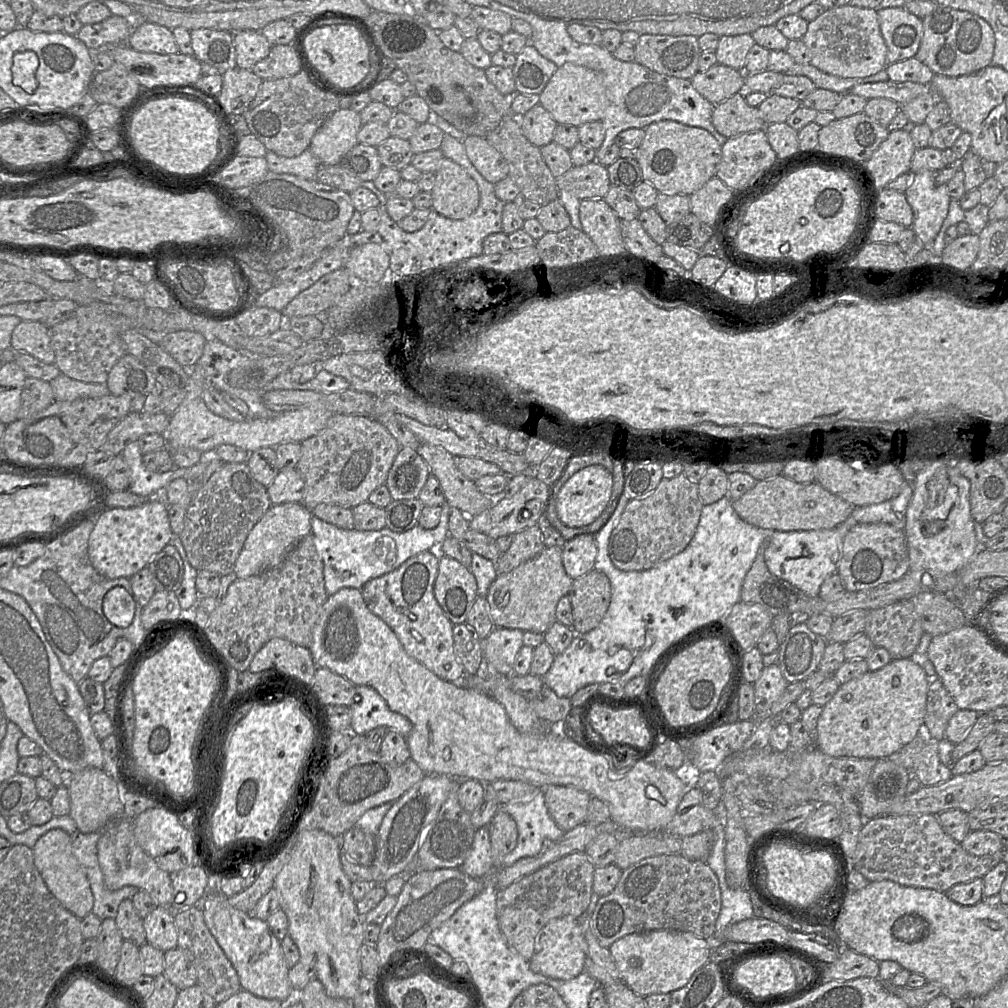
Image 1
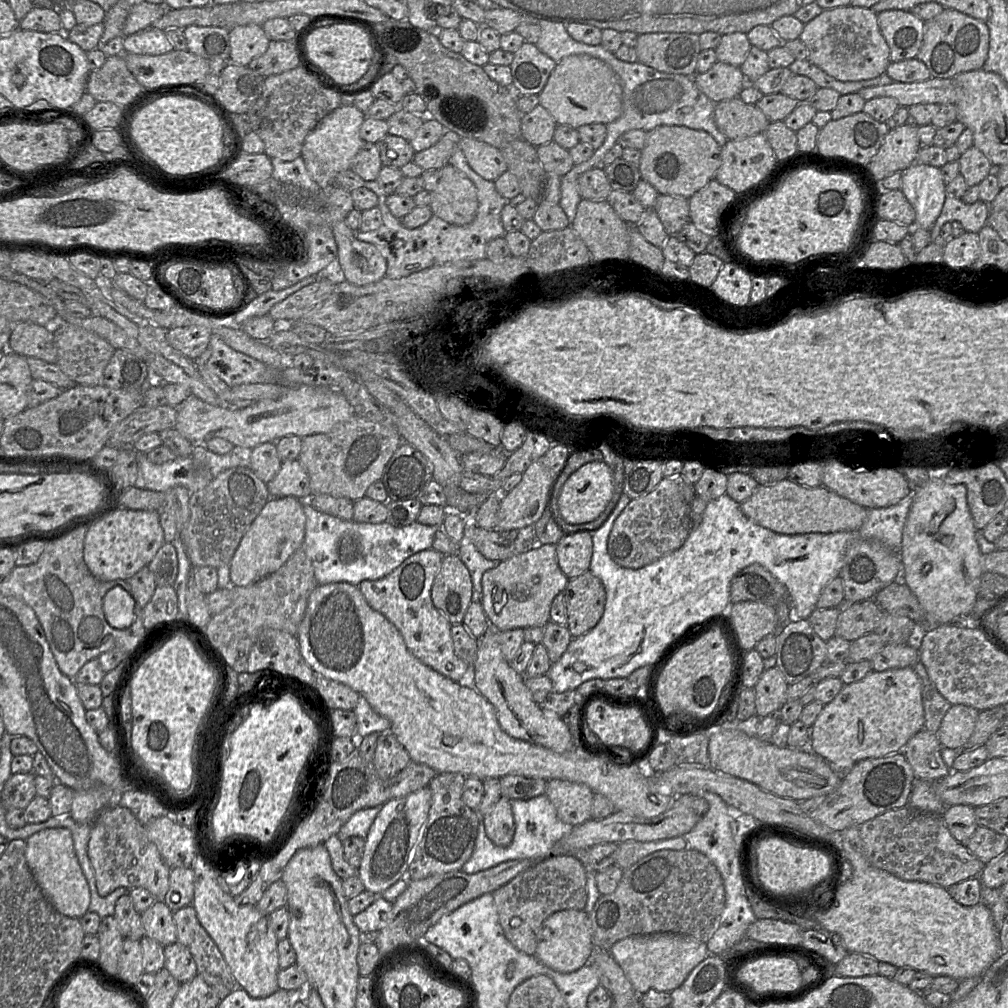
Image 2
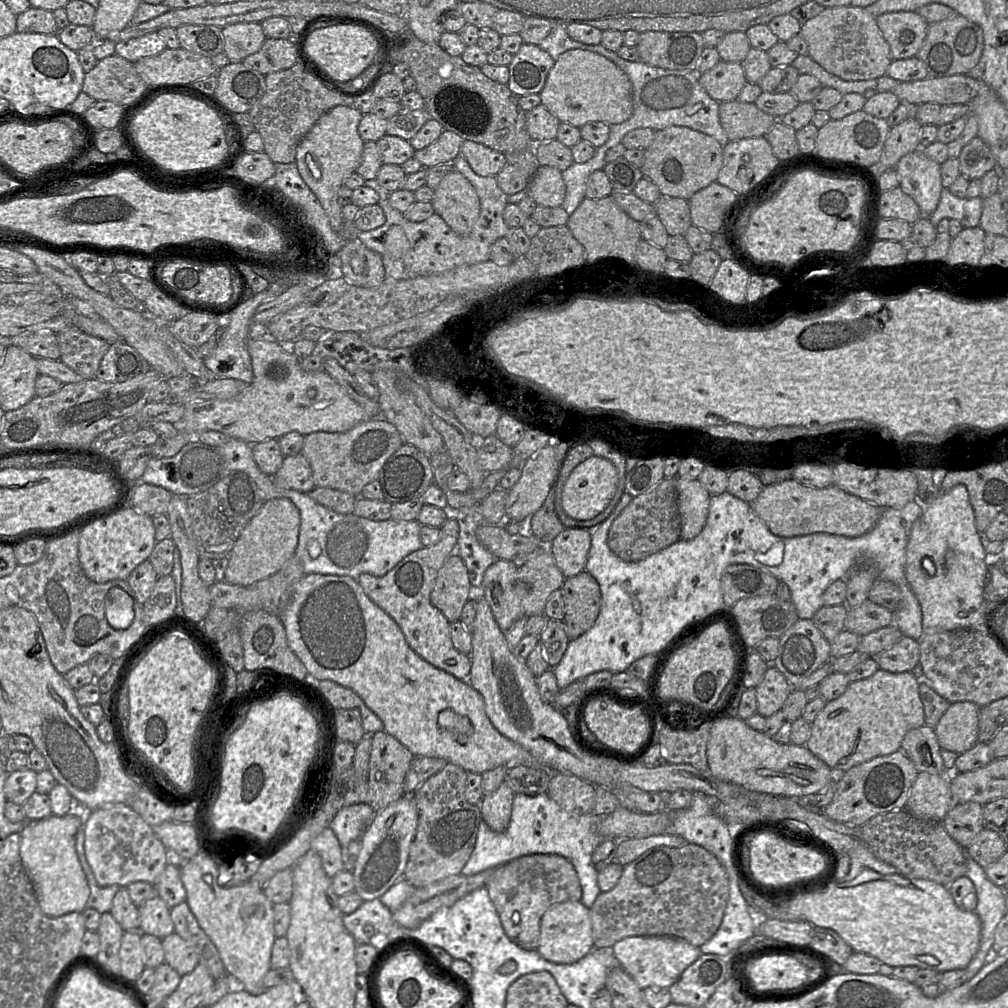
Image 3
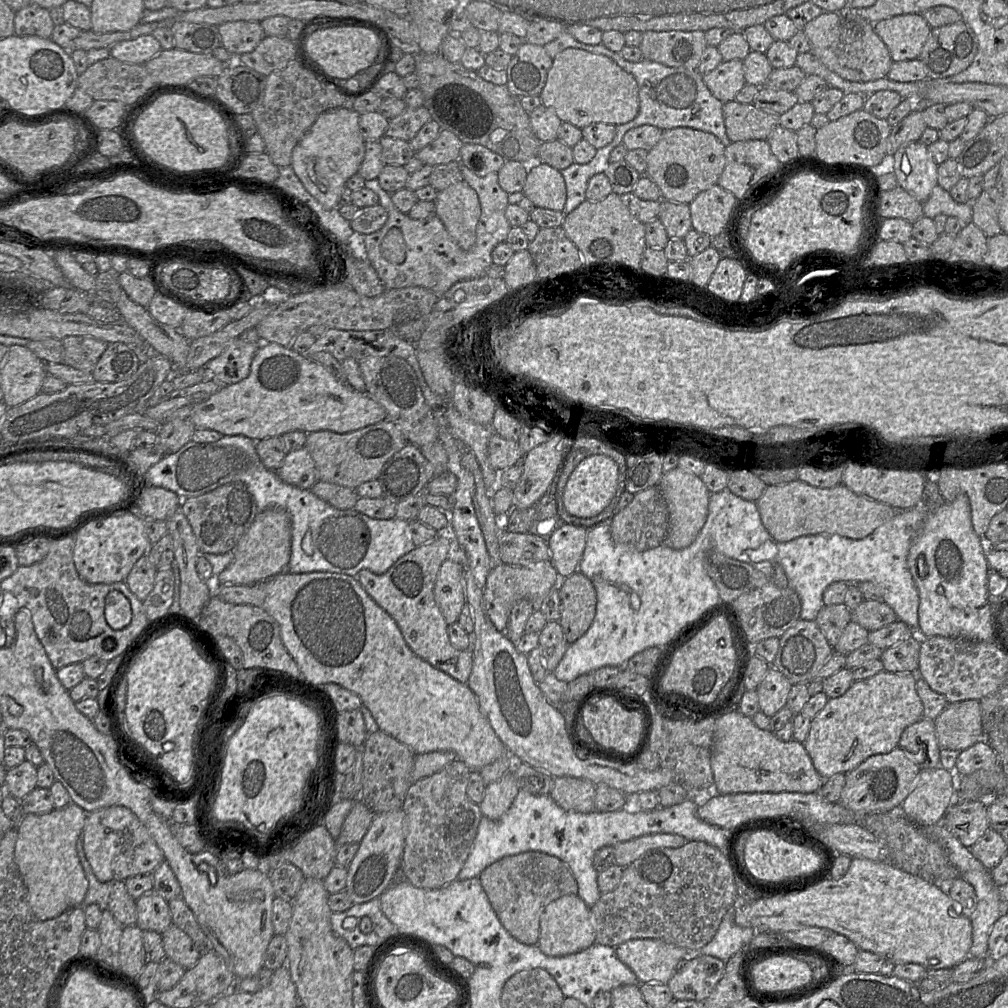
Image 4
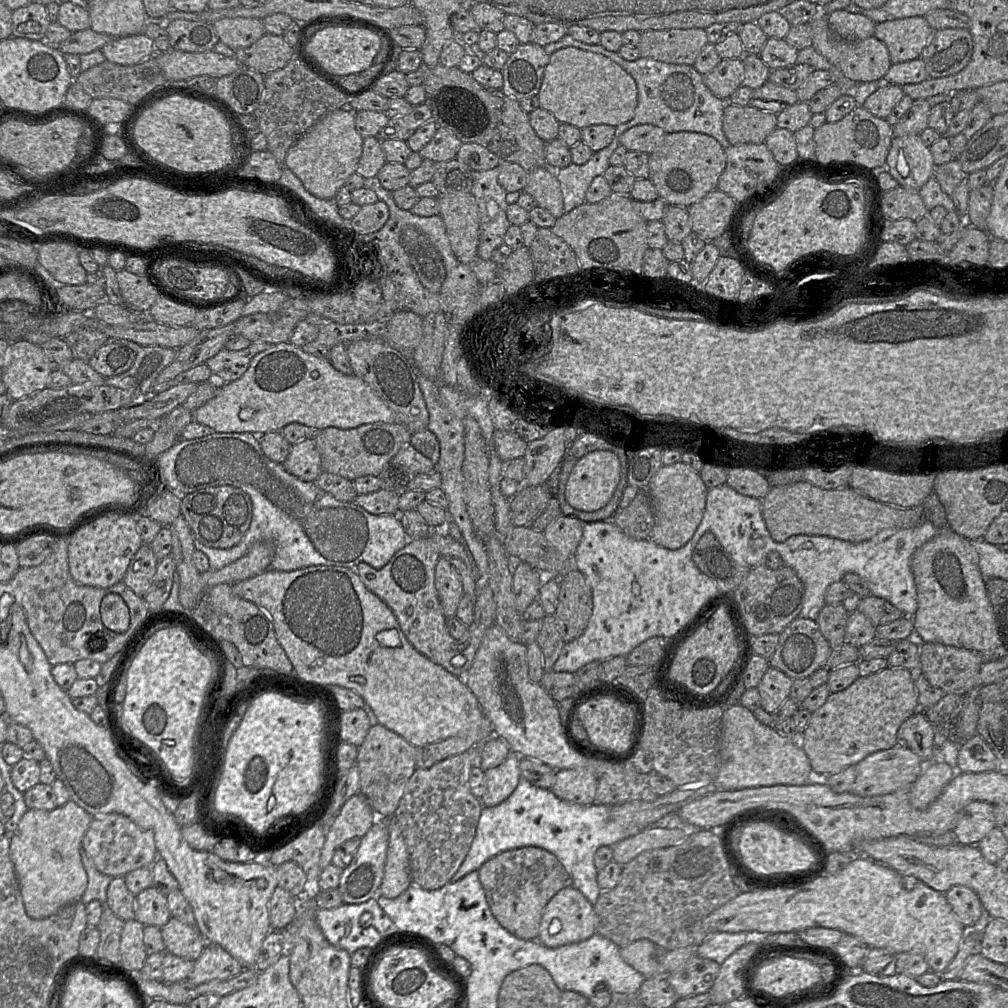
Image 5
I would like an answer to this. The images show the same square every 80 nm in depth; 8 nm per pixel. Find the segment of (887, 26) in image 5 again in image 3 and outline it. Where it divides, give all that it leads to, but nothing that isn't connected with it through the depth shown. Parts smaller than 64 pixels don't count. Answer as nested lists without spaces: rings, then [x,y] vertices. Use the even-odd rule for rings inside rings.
[[[917,12],[884,13],[876,17],[876,22],[893,60],[915,57],[929,25]]]

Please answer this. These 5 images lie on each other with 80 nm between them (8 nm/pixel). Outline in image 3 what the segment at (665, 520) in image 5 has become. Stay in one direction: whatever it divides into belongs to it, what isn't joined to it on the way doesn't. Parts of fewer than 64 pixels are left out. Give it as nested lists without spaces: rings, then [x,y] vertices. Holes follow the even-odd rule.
[[[677,478],[677,500],[681,515],[681,538],[690,540],[704,528],[710,493],[699,479]]]

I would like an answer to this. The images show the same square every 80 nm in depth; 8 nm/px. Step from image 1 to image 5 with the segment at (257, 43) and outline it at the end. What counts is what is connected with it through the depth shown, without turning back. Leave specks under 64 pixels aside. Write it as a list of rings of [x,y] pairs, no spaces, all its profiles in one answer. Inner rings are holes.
[[[222,18],[213,26],[219,41],[234,51],[250,47],[266,33],[262,20],[256,18]]]

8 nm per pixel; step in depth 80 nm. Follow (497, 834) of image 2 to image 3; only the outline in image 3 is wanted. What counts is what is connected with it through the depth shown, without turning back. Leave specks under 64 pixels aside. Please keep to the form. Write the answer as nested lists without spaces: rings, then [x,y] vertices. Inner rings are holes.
[[[504,782],[492,793],[484,795],[480,804],[482,820],[490,829],[501,832],[509,825],[515,793]]]

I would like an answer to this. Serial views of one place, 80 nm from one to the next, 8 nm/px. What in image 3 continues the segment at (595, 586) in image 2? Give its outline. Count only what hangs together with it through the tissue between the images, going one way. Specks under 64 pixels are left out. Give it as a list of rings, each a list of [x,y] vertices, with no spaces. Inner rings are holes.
[[[587,571],[565,578],[562,586],[563,622],[570,640],[588,631],[594,624],[601,606],[601,590],[596,579]]]

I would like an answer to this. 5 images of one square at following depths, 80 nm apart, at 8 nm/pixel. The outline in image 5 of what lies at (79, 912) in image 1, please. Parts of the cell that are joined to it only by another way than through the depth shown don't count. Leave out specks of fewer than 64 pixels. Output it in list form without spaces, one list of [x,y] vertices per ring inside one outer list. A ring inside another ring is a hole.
[[[72,800],[53,810],[28,809],[17,829],[11,834],[10,858],[13,862],[25,911],[30,918],[41,920],[56,914],[63,907],[80,901],[88,884],[82,865],[80,846],[92,817]]]

